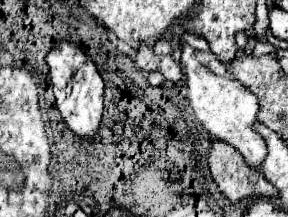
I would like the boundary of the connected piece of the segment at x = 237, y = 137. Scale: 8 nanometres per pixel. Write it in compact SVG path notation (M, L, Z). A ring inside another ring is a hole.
M182 43L180 45L180 65L182 65L182 73L186 77L186 83L188 83L188 103L196 115L196 119L208 129L210 137L216 137L220 141L226 141L230 143L232 147L236 147L242 157L246 157L248 163L254 161L254 167L258 169L260 163L264 161L264 155L266 155L266 143L264 139L260 139L260 135L252 129L252 125L258 121L256 119L256 113L260 109L256 97L252 95L252 91L248 87L244 87L242 83L238 81L232 81L232 79L224 79L224 77L218 77L214 75L206 65L202 65L198 59L196 59L196 51Z

